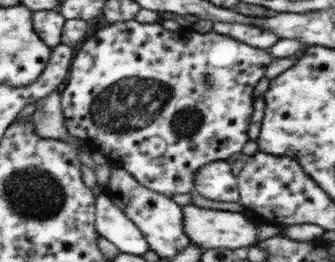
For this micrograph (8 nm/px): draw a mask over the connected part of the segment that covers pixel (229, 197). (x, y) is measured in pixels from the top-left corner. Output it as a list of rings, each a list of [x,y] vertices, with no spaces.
[[[226,160],[213,161],[196,170],[194,190],[202,197],[217,202],[239,202],[236,176],[232,174],[231,163]]]

